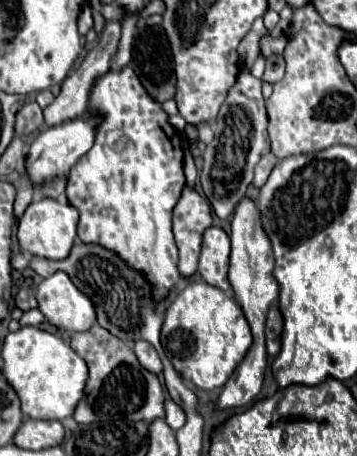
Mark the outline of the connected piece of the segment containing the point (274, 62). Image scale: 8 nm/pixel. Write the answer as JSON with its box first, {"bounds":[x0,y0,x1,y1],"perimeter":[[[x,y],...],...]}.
{"bounds":[262,55,284,83],"perimeter":[[[276,55],[268,57],[268,59],[266,59],[266,71],[264,71],[264,75],[262,75],[262,81],[266,81],[266,83],[276,83],[276,81],[280,81],[282,77],[284,77],[284,59],[282,59],[282,57],[276,57]]]}

